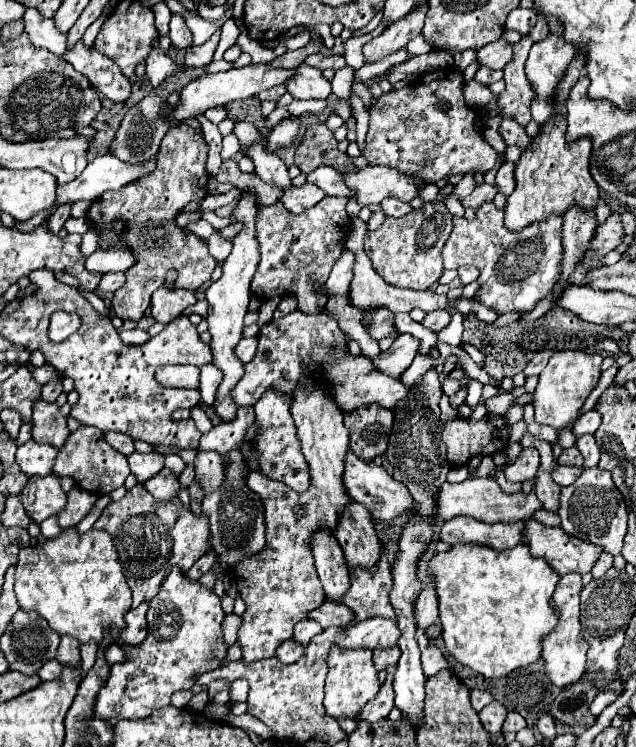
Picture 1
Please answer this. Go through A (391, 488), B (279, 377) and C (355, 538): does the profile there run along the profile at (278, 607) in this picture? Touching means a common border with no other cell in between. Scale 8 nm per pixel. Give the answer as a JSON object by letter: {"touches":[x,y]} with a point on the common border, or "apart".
{"A":{"touches":[342,477]},"B":{"touches":[329,394]},"C":{"touches":[341,517]}}

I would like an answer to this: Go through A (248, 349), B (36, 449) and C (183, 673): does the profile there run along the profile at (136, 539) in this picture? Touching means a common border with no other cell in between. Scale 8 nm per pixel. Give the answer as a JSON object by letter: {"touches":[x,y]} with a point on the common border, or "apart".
{"A":"apart","B":"apart","C":{"touches":[165,579]}}

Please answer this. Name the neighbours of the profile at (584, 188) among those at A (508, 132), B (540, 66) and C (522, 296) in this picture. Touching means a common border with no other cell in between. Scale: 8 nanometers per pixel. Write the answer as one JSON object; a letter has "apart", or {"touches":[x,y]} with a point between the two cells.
{"A":{"touches":[531,147]},"B":{"touches":[556,90]},"C":{"touches":[526,226]}}

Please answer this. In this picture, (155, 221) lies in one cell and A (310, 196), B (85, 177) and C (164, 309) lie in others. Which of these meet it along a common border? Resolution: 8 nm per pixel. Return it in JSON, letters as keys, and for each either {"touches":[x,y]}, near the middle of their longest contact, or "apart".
{"A":"apart","B":{"touches":[128,182]},"C":{"touches":[182,287]}}

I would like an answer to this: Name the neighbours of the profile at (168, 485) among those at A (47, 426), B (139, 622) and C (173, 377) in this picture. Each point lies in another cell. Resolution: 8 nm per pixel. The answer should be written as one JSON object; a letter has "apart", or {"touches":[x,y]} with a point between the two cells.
{"A":"apart","B":"apart","C":"apart"}

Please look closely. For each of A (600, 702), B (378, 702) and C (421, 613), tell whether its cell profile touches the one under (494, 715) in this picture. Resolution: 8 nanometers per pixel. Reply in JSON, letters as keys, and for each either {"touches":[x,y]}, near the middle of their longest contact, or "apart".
{"A":"apart","B":"apart","C":"apart"}

